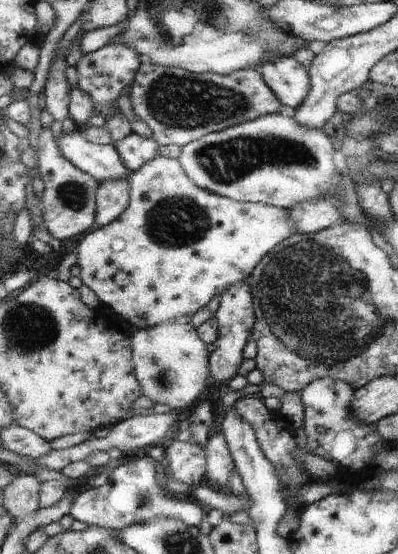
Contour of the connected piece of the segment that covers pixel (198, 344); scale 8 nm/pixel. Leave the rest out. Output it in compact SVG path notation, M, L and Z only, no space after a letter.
M191 322L185 325L168 323L135 330L131 339L133 340L133 363L137 379L142 385L143 395L152 399L156 408L161 410L169 408L174 408L174 410L192 409L192 406L202 396L204 388L211 383L211 368L209 366L212 352L208 352L208 346L198 334L197 327Z

